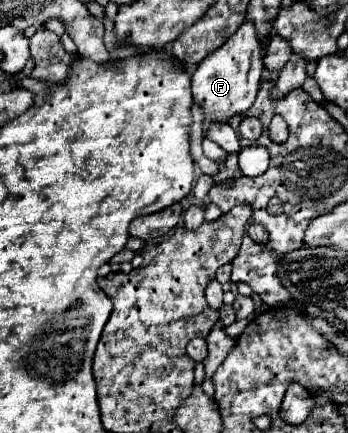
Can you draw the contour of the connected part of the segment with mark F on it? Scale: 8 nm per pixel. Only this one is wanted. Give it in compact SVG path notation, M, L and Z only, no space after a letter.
M246 20L226 42L224 48L218 48L208 58L204 58L196 72L192 74L192 96L204 108L204 130L212 122L226 122L230 116L246 112L258 94L260 72L264 68L262 48L256 38L256 28Z

